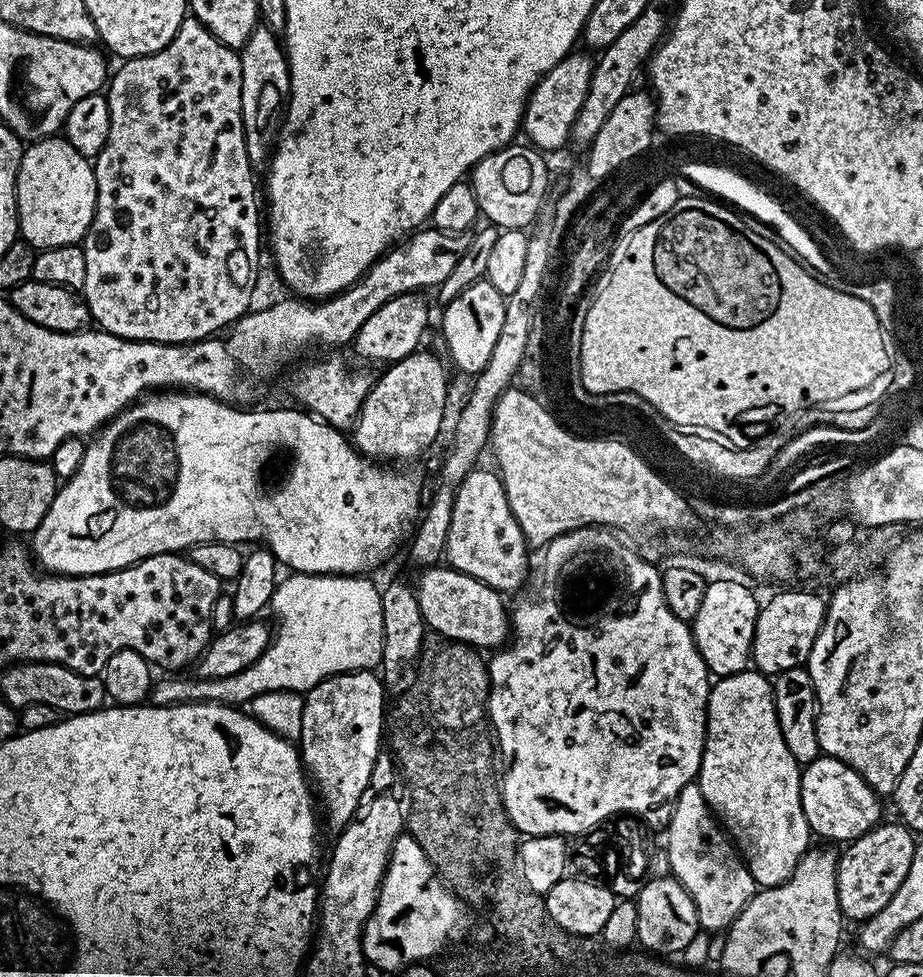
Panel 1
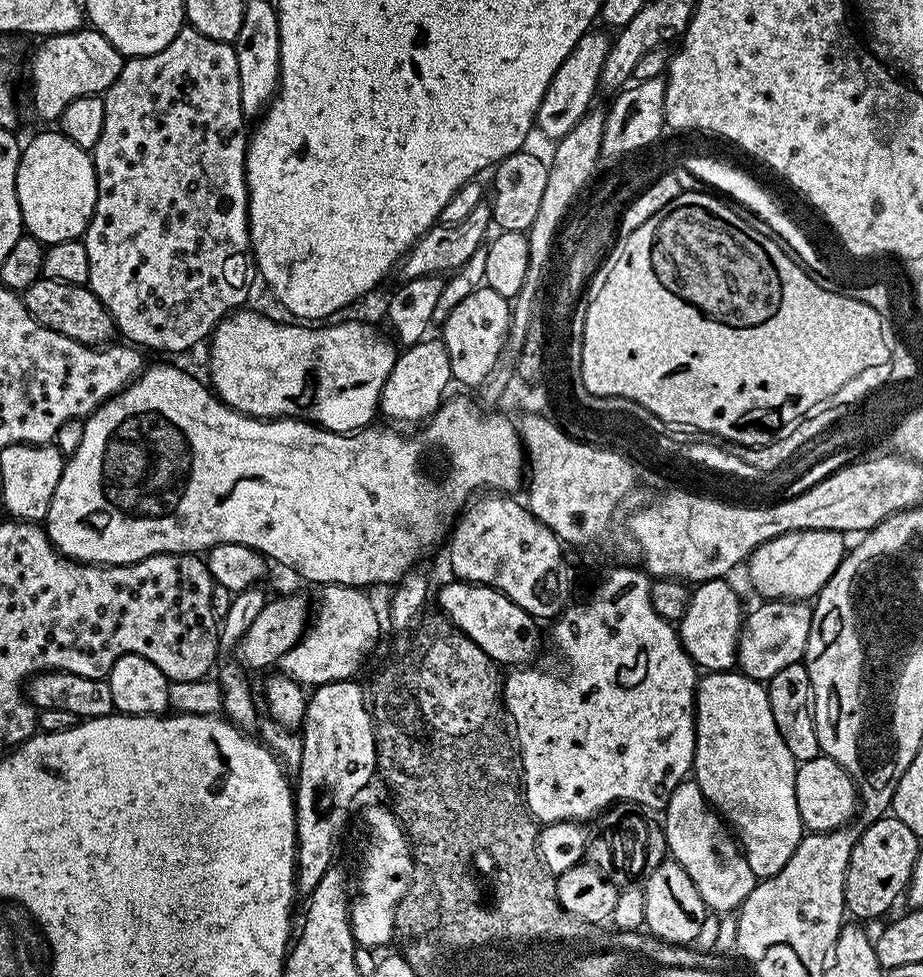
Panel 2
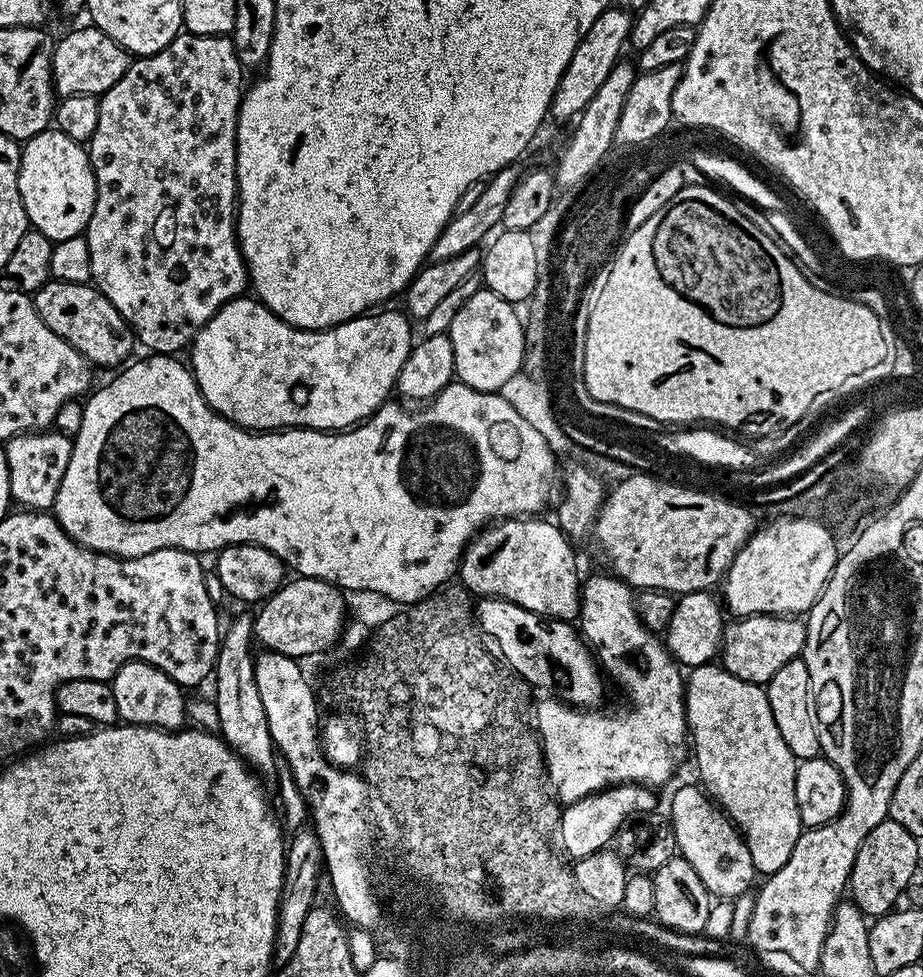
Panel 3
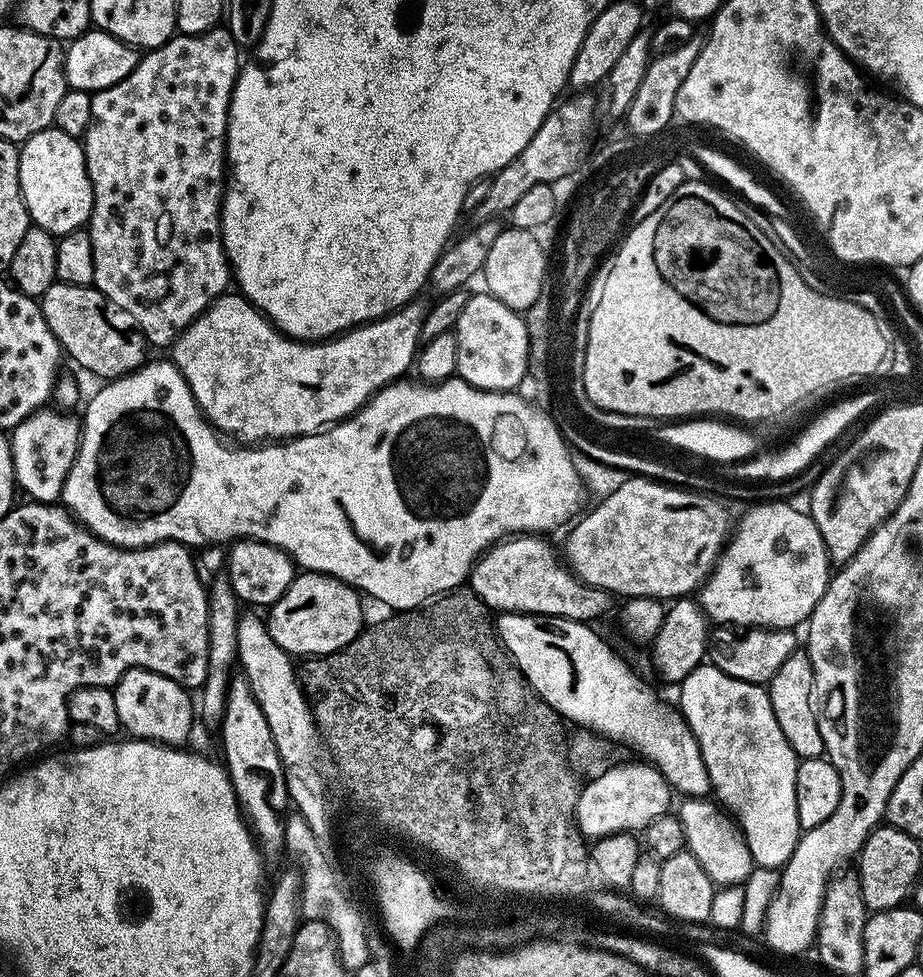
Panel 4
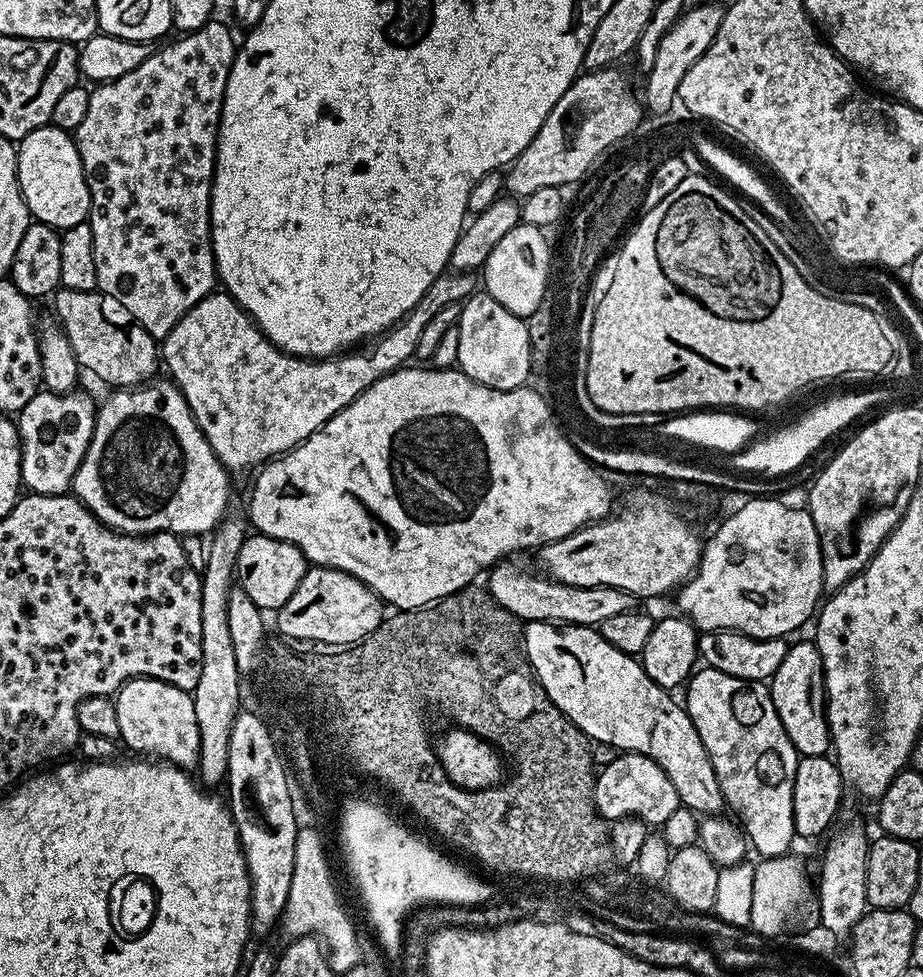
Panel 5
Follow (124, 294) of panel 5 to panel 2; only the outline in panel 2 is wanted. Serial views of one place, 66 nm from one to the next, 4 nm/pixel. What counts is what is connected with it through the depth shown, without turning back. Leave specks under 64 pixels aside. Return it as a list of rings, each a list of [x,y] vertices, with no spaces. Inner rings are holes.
[[[185,26],[181,28],[176,35],[162,50],[158,50],[158,54],[150,54],[149,56],[133,56],[125,59],[122,70],[118,74],[118,78],[103,93],[104,109],[106,110],[106,118],[102,126],[102,134],[98,138],[98,142],[90,150],[92,157],[92,165],[96,167],[96,209],[92,215],[92,221],[88,224],[88,229],[84,231],[82,237],[86,246],[86,258],[90,258],[90,274],[88,275],[87,288],[92,291],[102,302],[102,306],[108,311],[114,321],[115,327],[125,336],[125,341],[131,342],[133,345],[144,348],[157,348],[160,352],[184,352],[187,348],[195,346],[199,340],[207,341],[211,337],[212,331],[220,325],[221,320],[226,316],[231,316],[233,312],[243,309],[244,304],[248,300],[248,291],[252,288],[252,276],[254,280],[254,261],[252,258],[252,239],[248,233],[248,183],[244,177],[244,154],[248,150],[249,133],[244,132],[244,123],[246,117],[242,110],[242,90],[238,82],[238,58],[236,57],[235,47],[231,43],[215,40],[214,38],[206,38],[206,34],[202,34],[197,28]]]

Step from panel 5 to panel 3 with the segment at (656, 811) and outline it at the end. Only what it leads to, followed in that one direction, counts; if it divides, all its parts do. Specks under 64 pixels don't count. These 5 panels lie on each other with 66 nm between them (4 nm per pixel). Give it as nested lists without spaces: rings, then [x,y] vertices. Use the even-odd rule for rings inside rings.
[[[621,784],[612,788],[606,788],[601,792],[590,795],[574,804],[567,805],[561,811],[560,823],[558,825],[558,842],[560,840],[566,853],[570,854],[571,859],[577,860],[582,857],[598,851],[603,851],[609,844],[607,844],[619,830],[623,824],[624,819],[636,815],[638,812],[642,816],[649,815],[656,806],[657,794],[651,787],[639,784]]]

